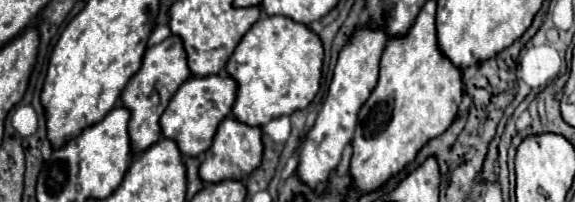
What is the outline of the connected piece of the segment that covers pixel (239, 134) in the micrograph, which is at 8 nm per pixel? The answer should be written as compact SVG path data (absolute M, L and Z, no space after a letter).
M227 116L217 128L211 148L205 152L205 158L199 166L199 178L203 182L221 182L221 180L243 180L245 176L249 176L261 164L263 156L261 136L263 136L261 128L237 122L233 116Z

